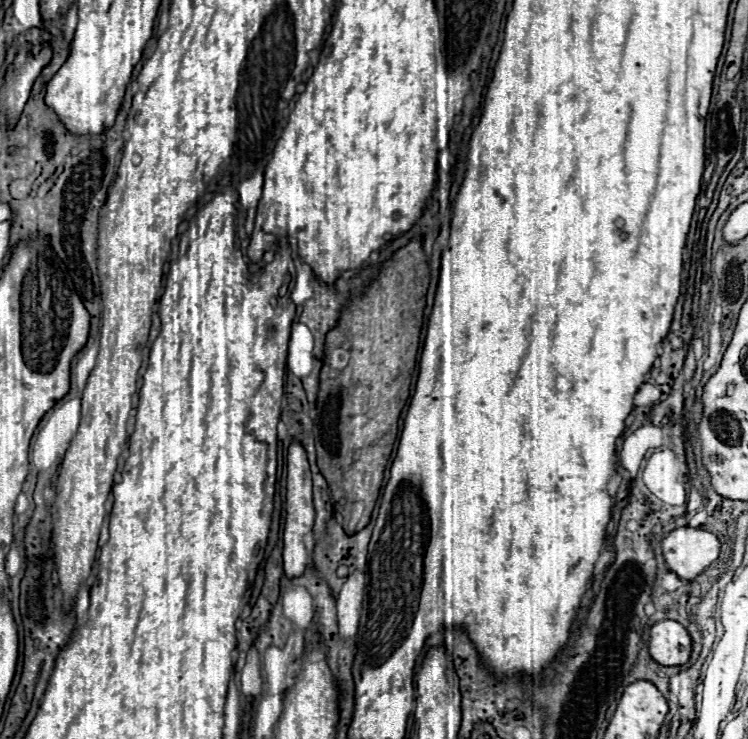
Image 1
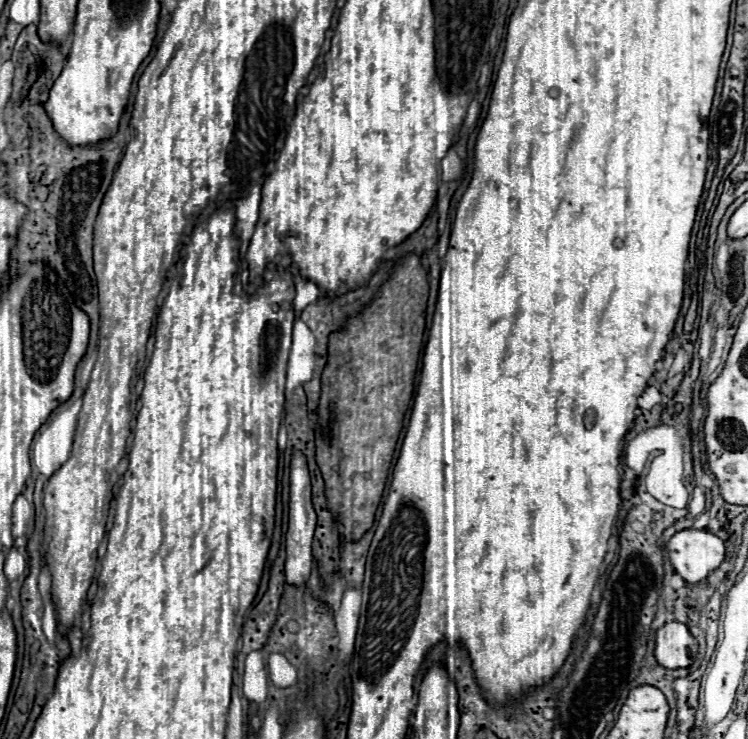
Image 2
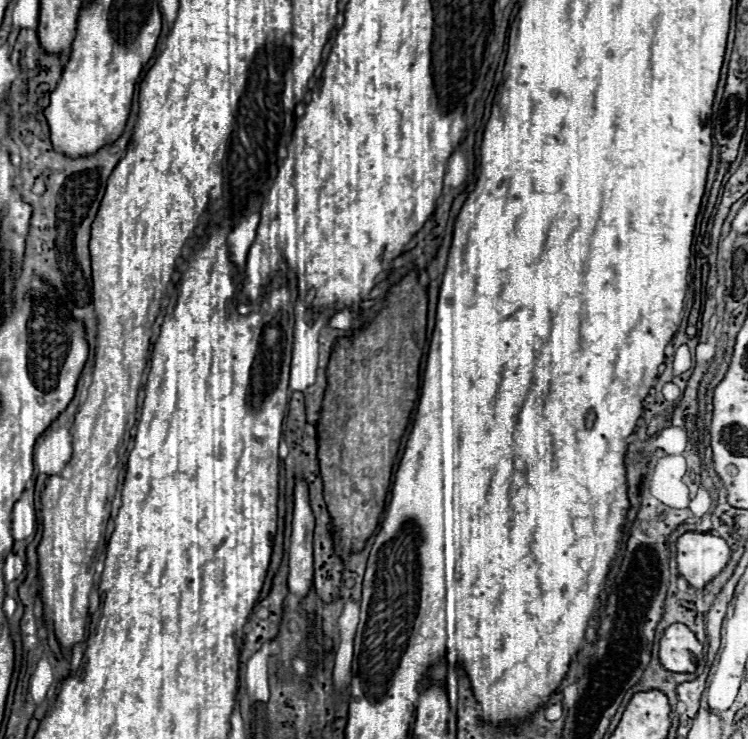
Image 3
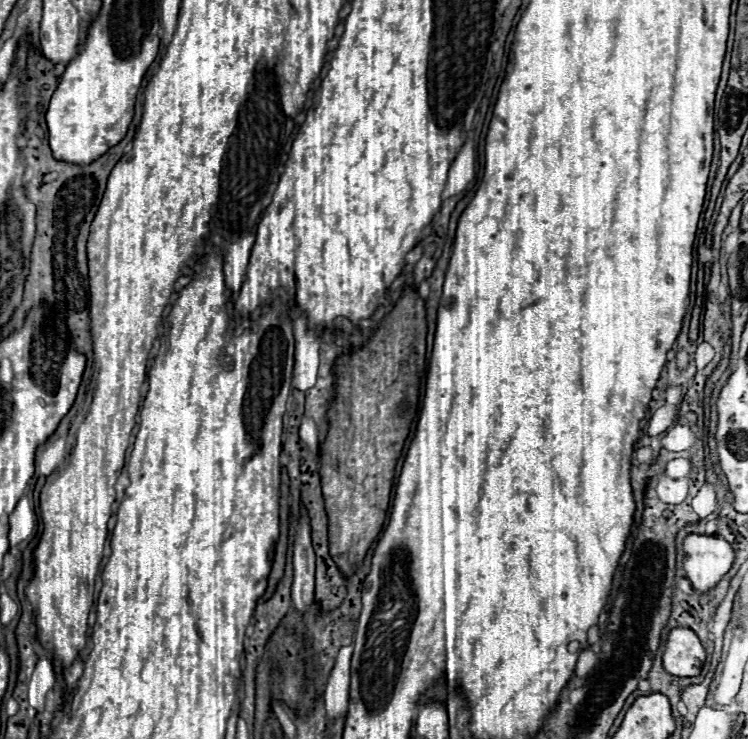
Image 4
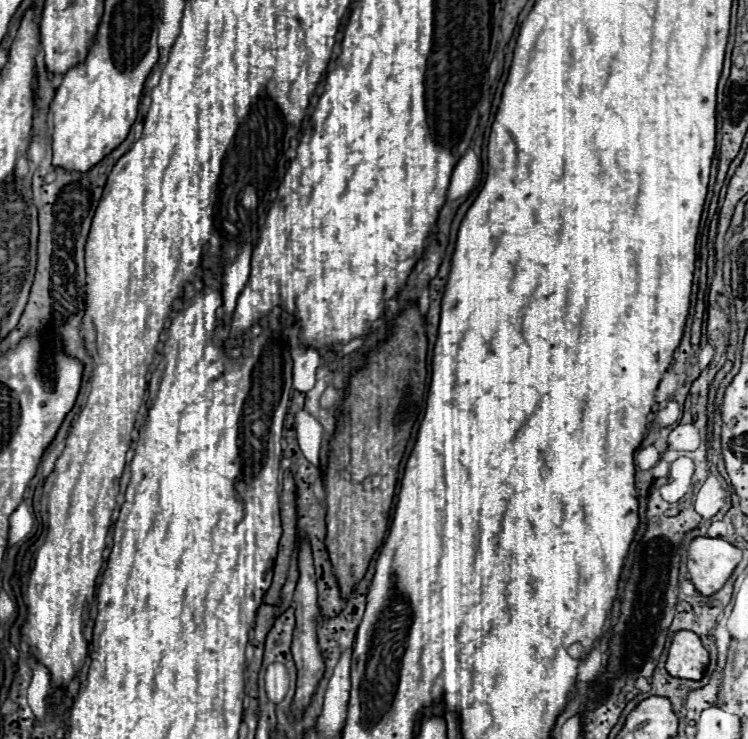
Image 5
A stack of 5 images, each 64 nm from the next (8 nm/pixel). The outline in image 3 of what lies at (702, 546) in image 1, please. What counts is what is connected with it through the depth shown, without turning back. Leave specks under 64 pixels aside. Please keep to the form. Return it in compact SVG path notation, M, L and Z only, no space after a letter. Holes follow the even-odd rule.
M686 532L676 542L676 562L692 588L704 588L730 562L730 546L712 534Z

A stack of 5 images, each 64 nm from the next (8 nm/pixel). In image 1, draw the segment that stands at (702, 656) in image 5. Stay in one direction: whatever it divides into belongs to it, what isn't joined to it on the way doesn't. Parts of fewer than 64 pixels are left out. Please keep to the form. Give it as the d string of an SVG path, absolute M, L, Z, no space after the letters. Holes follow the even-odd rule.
M662 620L650 628L650 654L662 666L688 664L692 638L676 620Z

